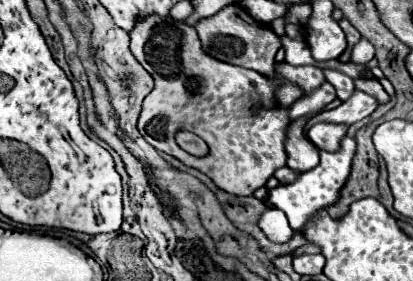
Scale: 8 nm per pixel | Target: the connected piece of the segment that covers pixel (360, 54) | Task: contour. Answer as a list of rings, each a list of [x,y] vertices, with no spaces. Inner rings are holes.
[[[362,37],[354,47],[352,47],[352,61],[358,65],[368,65],[374,59],[374,47]]]

